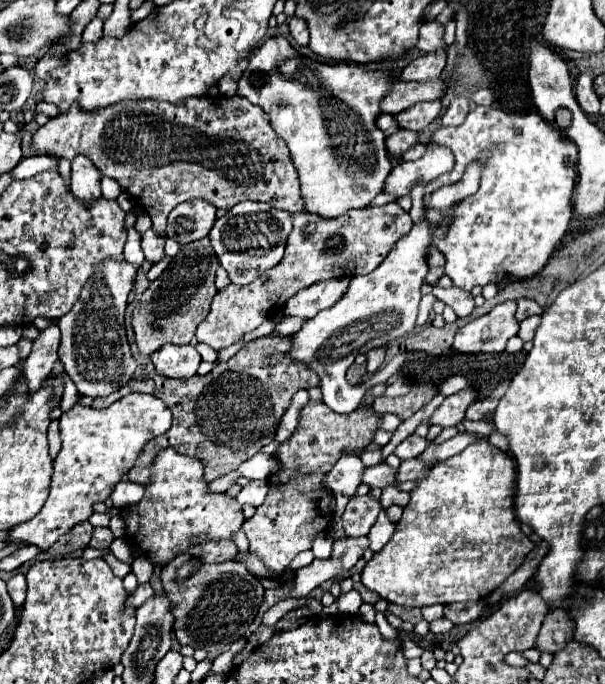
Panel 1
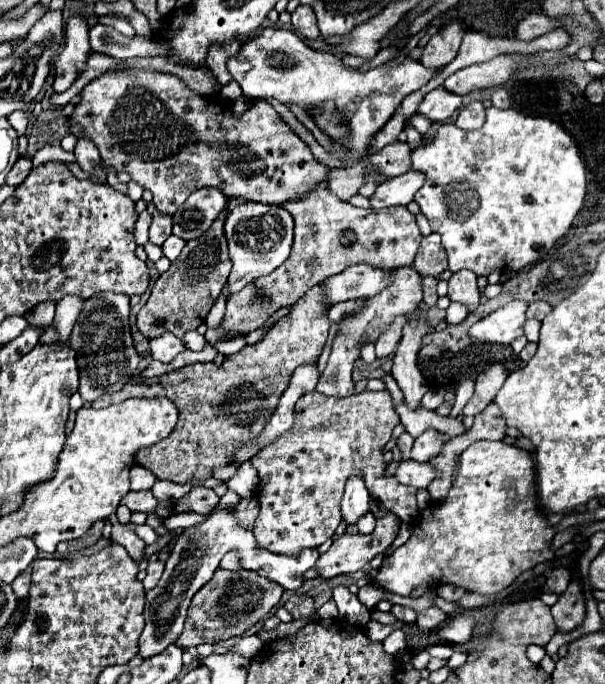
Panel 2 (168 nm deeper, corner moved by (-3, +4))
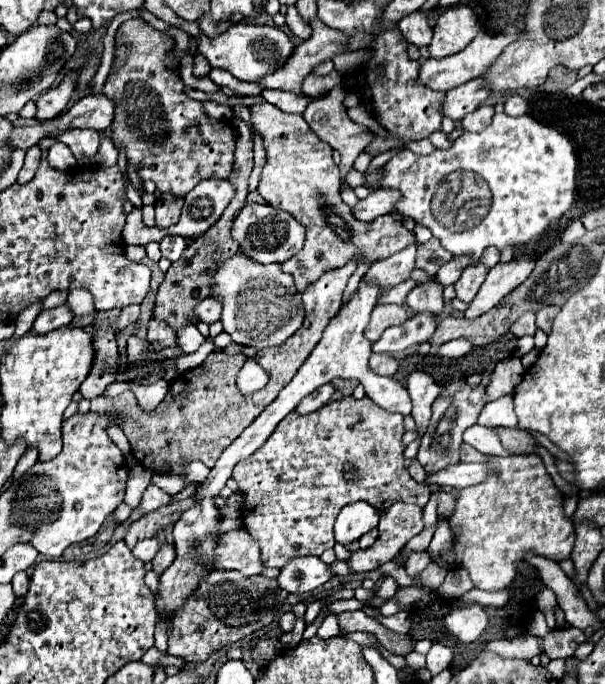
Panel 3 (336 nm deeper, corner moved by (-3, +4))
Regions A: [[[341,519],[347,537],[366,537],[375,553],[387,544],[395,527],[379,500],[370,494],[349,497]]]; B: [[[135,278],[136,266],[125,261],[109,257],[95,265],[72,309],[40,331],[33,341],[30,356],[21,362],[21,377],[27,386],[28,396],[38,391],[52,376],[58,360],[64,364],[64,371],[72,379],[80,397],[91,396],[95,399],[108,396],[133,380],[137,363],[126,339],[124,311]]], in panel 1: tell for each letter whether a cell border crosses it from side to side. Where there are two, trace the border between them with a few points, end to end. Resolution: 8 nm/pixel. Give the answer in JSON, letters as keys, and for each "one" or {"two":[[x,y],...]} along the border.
{"A":{"two":[[383,509],[373,523],[364,536]]},"B":{"two":[[55,320],[60,332],[60,343],[57,352],[59,359]]}}

